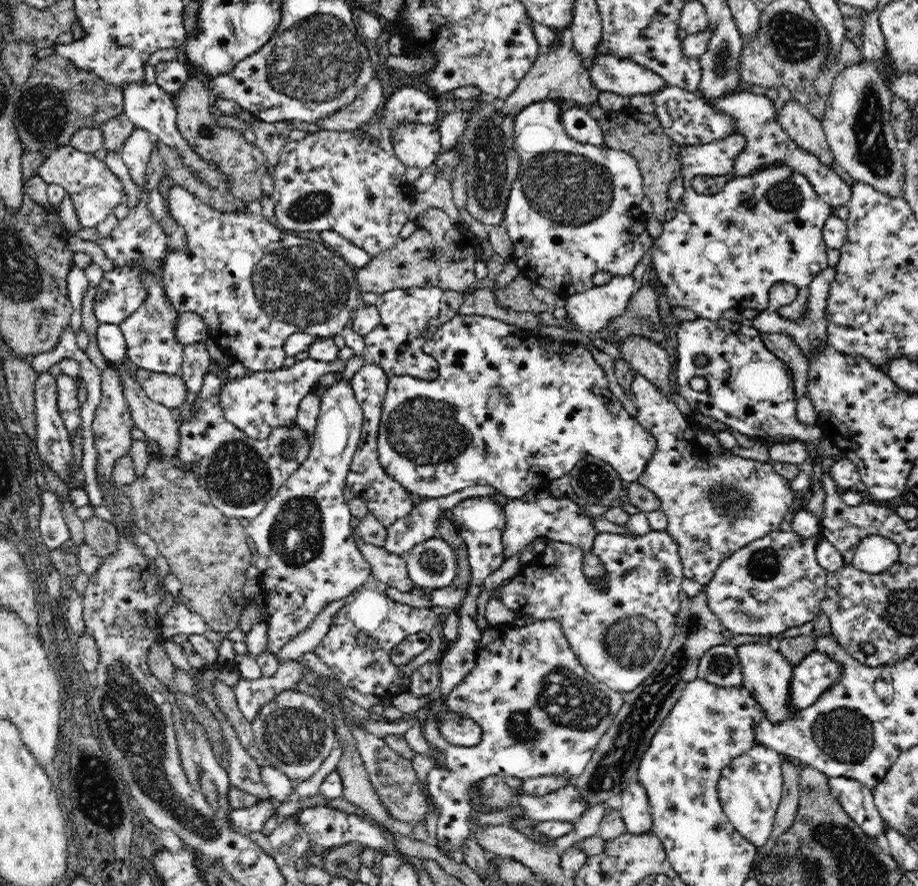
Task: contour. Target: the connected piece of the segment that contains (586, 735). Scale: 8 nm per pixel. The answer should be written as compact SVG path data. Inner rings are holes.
M558 619L537 620L525 626L500 624L483 631L479 642L476 666L470 674L455 686L446 698L434 700L427 706L429 714L424 725L423 736L431 747L438 749L443 759L442 774L427 774L426 788L439 806L436 838L434 842L441 852L461 850L464 840L471 837L470 818L474 811L472 794L475 787L492 775L510 778L536 778L538 776L563 776L573 782L576 776L588 766L593 750L602 735L610 728L612 721L624 704L623 694L612 690L586 671L572 651L562 625ZM438 709L460 712L480 726L481 740L476 746L450 744L433 724Z

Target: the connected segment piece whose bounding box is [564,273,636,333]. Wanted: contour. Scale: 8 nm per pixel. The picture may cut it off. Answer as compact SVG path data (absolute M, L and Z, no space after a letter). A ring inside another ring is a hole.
M632 273L613 276L604 285L594 285L586 292L569 296L564 306L565 317L580 332L604 330L611 318L626 310L625 306L636 290L634 286Z

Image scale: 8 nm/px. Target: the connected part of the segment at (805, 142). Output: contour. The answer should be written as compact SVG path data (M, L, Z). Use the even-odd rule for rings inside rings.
M796 99L788 100L778 110L777 116L783 130L790 135L792 141L798 143L798 146L810 151L810 154L814 154L820 162L828 166L835 162L822 123Z

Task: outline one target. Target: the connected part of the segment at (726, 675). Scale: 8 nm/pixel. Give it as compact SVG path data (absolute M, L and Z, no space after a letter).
M731 645L710 647L700 659L698 679L720 687L742 685L743 676L737 650Z

